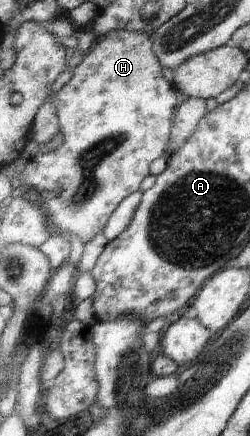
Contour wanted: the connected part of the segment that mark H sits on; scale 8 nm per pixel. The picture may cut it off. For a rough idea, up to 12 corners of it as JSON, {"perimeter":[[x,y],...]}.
{"perimeter":[[152,34],[102,36],[19,175],[90,243],[167,153],[182,96]]}

